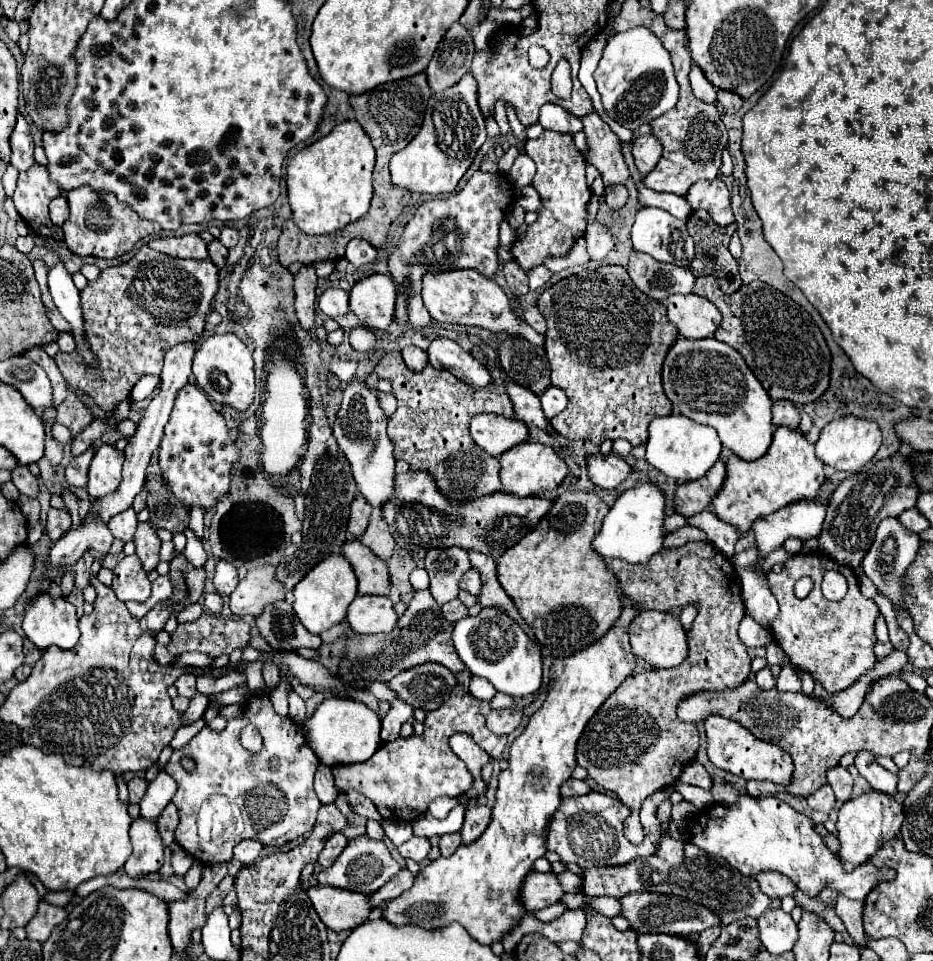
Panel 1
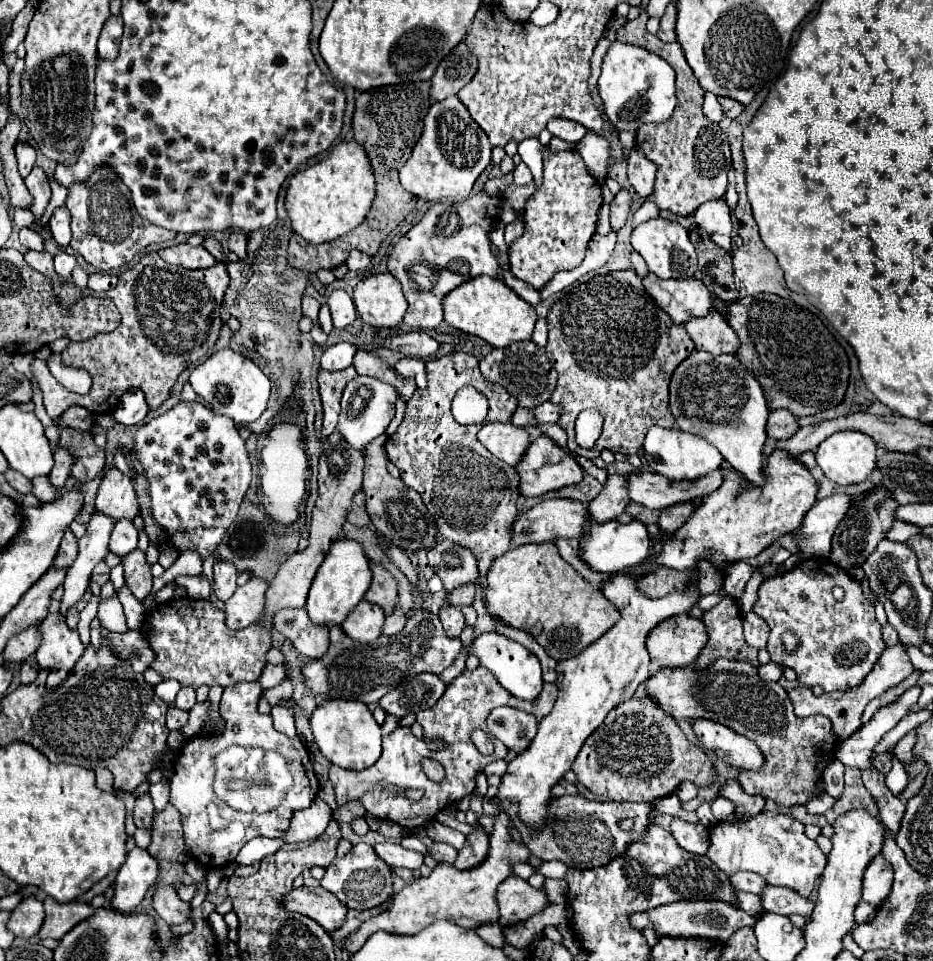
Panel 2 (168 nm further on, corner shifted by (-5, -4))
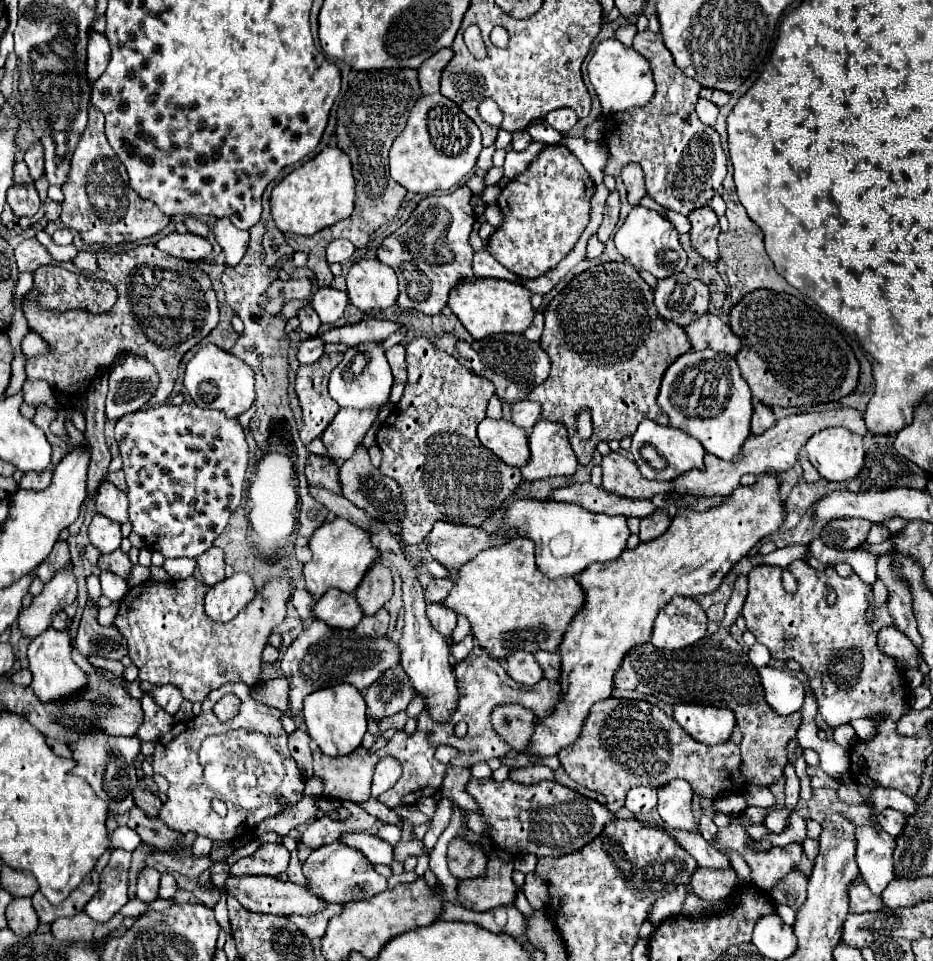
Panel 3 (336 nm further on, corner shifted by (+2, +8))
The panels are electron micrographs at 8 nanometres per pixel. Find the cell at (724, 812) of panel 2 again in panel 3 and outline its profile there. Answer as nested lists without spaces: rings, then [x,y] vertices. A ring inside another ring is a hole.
[[[732,793],[732,795],[724,795],[724,797],[720,797],[718,801],[714,801],[714,807],[716,807],[718,811],[730,815],[730,817],[736,817],[736,815],[740,815],[740,813],[746,809],[746,801],[744,801],[742,795]]]

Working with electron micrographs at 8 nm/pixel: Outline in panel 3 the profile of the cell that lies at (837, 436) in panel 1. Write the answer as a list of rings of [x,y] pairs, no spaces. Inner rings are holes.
[[[830,427],[812,435],[804,449],[810,463],[826,481],[848,481],[864,465],[862,437],[844,427]]]

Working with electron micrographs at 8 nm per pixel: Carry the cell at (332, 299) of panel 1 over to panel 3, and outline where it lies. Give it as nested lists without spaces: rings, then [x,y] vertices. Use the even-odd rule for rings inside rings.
[[[334,287],[318,289],[310,299],[310,305],[318,313],[322,323],[334,323],[344,313],[346,303],[348,303],[346,293],[334,289]]]

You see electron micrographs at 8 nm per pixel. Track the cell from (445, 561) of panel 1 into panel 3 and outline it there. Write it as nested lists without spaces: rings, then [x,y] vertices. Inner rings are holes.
[[[436,521],[428,537],[430,537],[430,543],[428,543],[430,555],[452,571],[458,571],[482,549],[509,542],[503,535],[489,535],[480,527],[452,525],[448,521]]]

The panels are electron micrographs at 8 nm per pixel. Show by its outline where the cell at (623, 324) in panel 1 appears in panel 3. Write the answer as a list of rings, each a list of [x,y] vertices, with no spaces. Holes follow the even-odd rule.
[[[602,263],[596,267],[590,267],[588,271],[576,275],[564,289],[564,293],[570,295],[556,295],[550,305],[544,311],[546,325],[540,339],[542,349],[548,353],[552,361],[552,369],[548,379],[536,387],[528,399],[540,403],[542,417],[550,421],[560,421],[568,429],[568,437],[572,443],[572,449],[576,451],[578,463],[588,465],[596,451],[598,441],[612,441],[612,439],[624,439],[636,431],[636,427],[644,419],[652,419],[660,425],[668,425],[668,417],[658,409],[656,397],[658,387],[662,381],[664,371],[684,353],[692,349],[684,329],[676,327],[674,323],[668,323],[658,315],[652,299],[652,289],[646,285],[646,281],[638,275],[638,271],[628,263]],[[580,409],[592,411],[592,439],[582,441],[578,437],[576,429],[576,415]]]

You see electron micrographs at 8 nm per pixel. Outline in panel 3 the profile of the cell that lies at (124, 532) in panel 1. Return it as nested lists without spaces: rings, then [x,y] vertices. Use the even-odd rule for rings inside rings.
[[[94,515],[88,527],[88,539],[102,555],[112,553],[120,547],[120,541],[122,541],[120,523],[108,521],[104,515]]]

